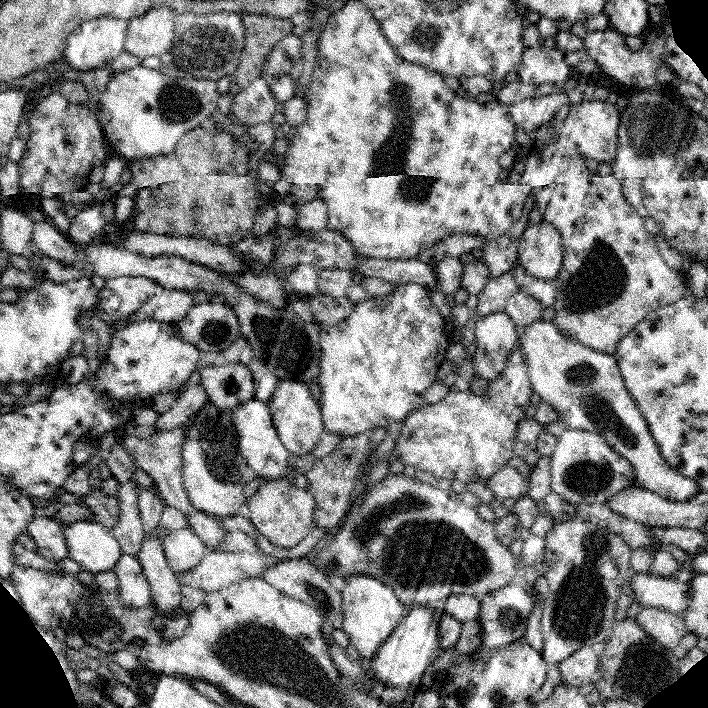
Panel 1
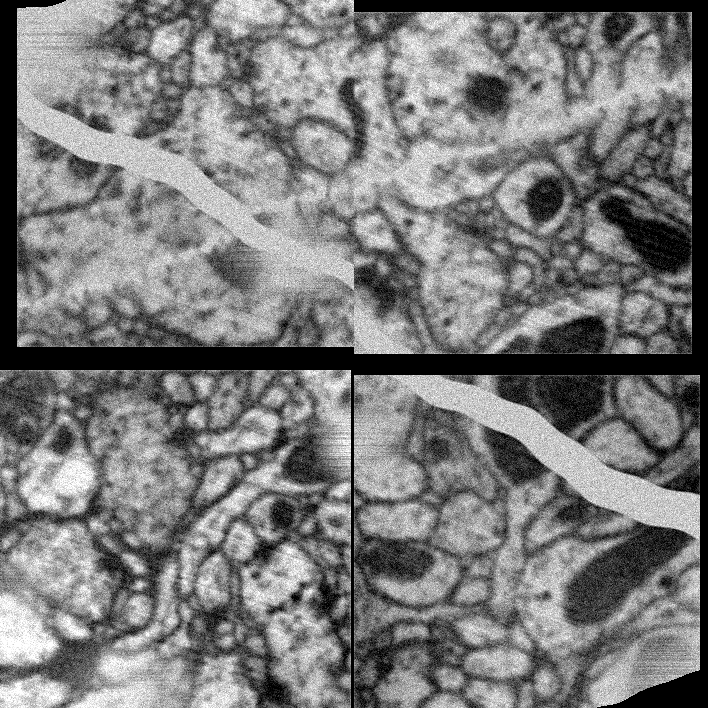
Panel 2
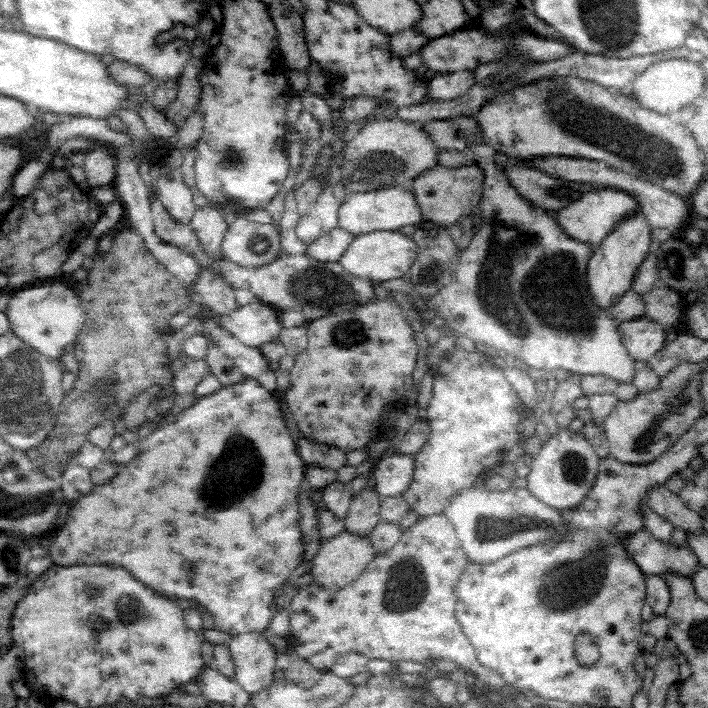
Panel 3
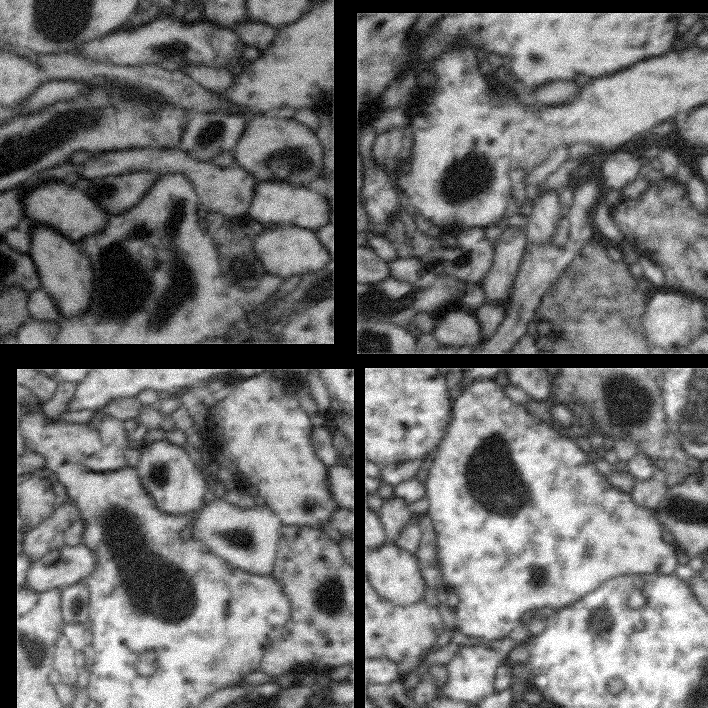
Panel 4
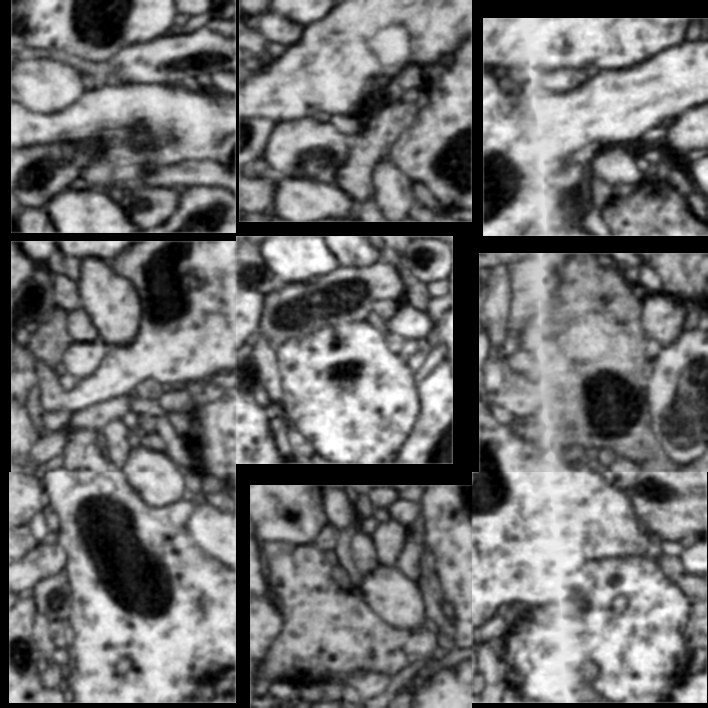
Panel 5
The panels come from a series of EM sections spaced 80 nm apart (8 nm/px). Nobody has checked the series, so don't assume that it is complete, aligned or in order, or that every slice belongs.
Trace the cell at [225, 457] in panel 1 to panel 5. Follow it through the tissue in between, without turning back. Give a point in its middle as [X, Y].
[304, 150]

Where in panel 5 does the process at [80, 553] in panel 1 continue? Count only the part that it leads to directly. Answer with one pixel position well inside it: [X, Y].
[303, 3]

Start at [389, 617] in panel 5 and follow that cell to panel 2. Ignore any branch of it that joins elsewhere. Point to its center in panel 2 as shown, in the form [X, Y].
[316, 144]

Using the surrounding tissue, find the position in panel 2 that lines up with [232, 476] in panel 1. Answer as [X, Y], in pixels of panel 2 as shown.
[416, 559]

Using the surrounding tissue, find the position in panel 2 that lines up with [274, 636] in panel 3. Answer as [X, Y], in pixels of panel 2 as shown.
[235, 75]

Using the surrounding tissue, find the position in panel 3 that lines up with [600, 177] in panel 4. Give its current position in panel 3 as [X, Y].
[121, 171]

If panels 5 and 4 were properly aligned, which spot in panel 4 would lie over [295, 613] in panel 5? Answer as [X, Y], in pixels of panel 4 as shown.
[308, 600]

